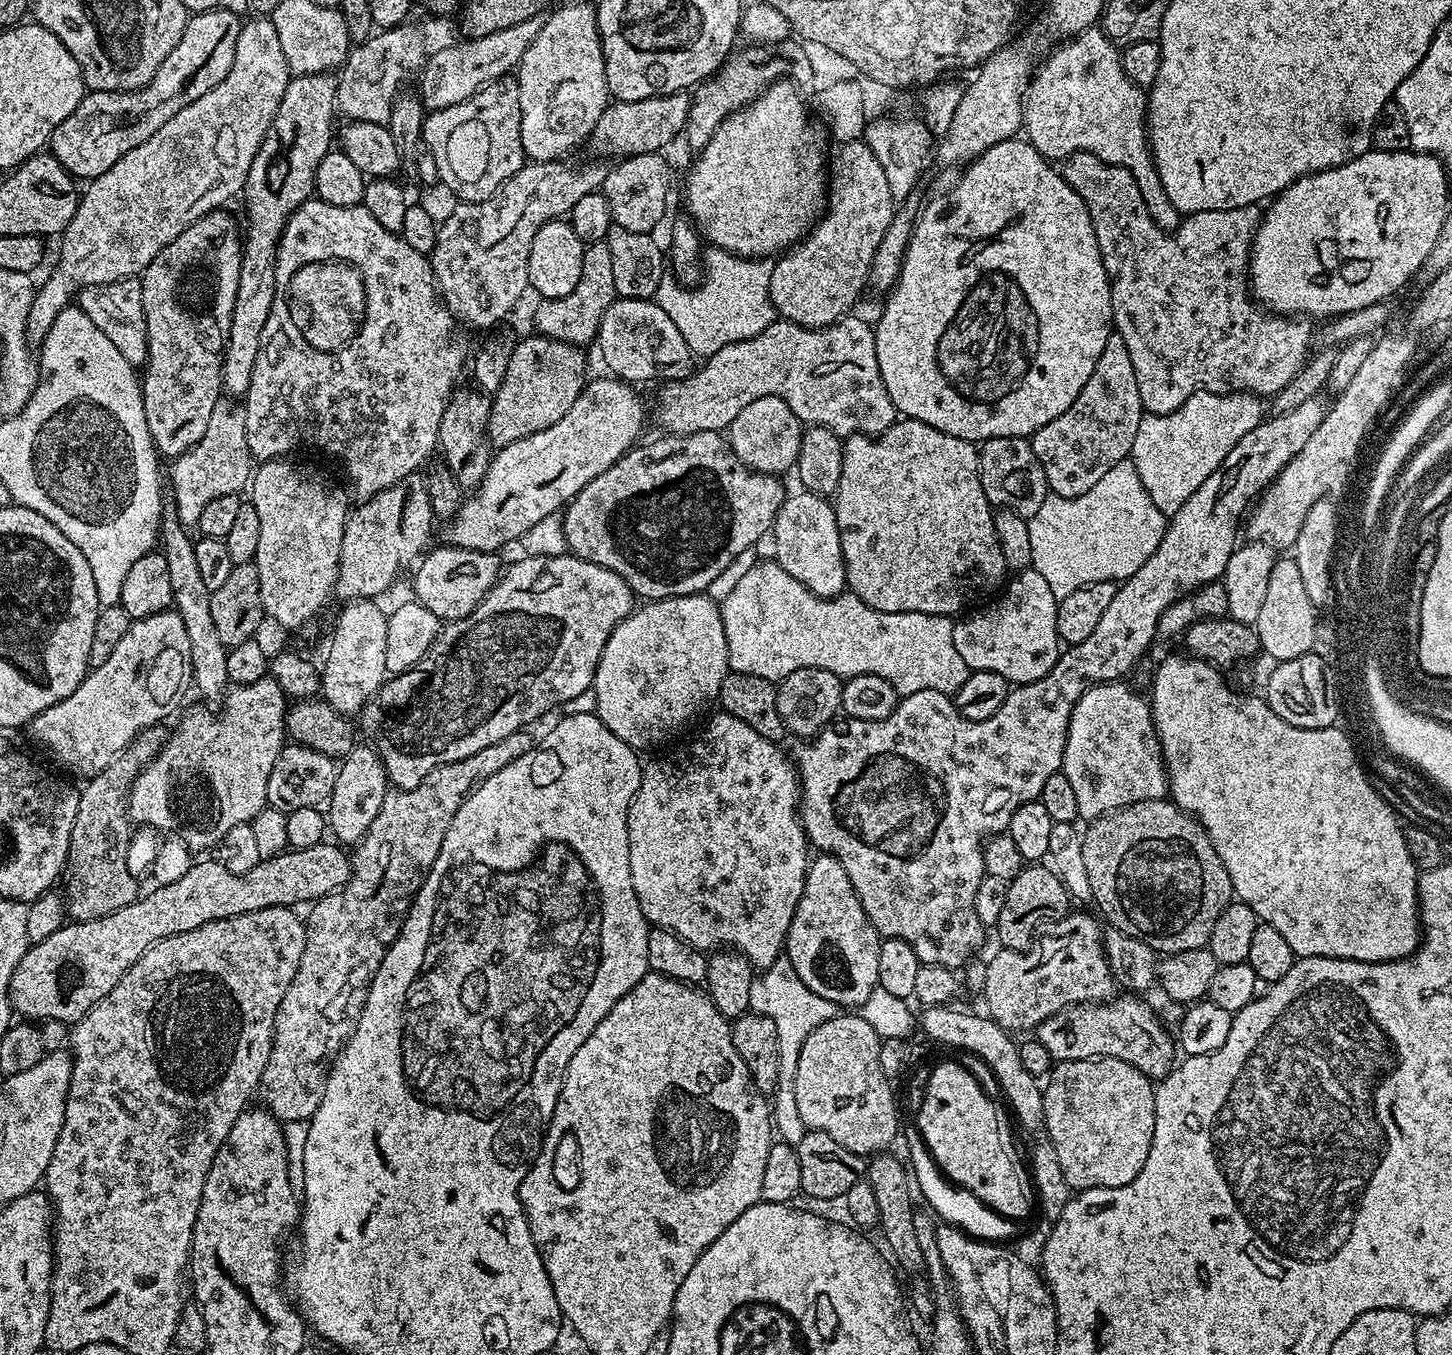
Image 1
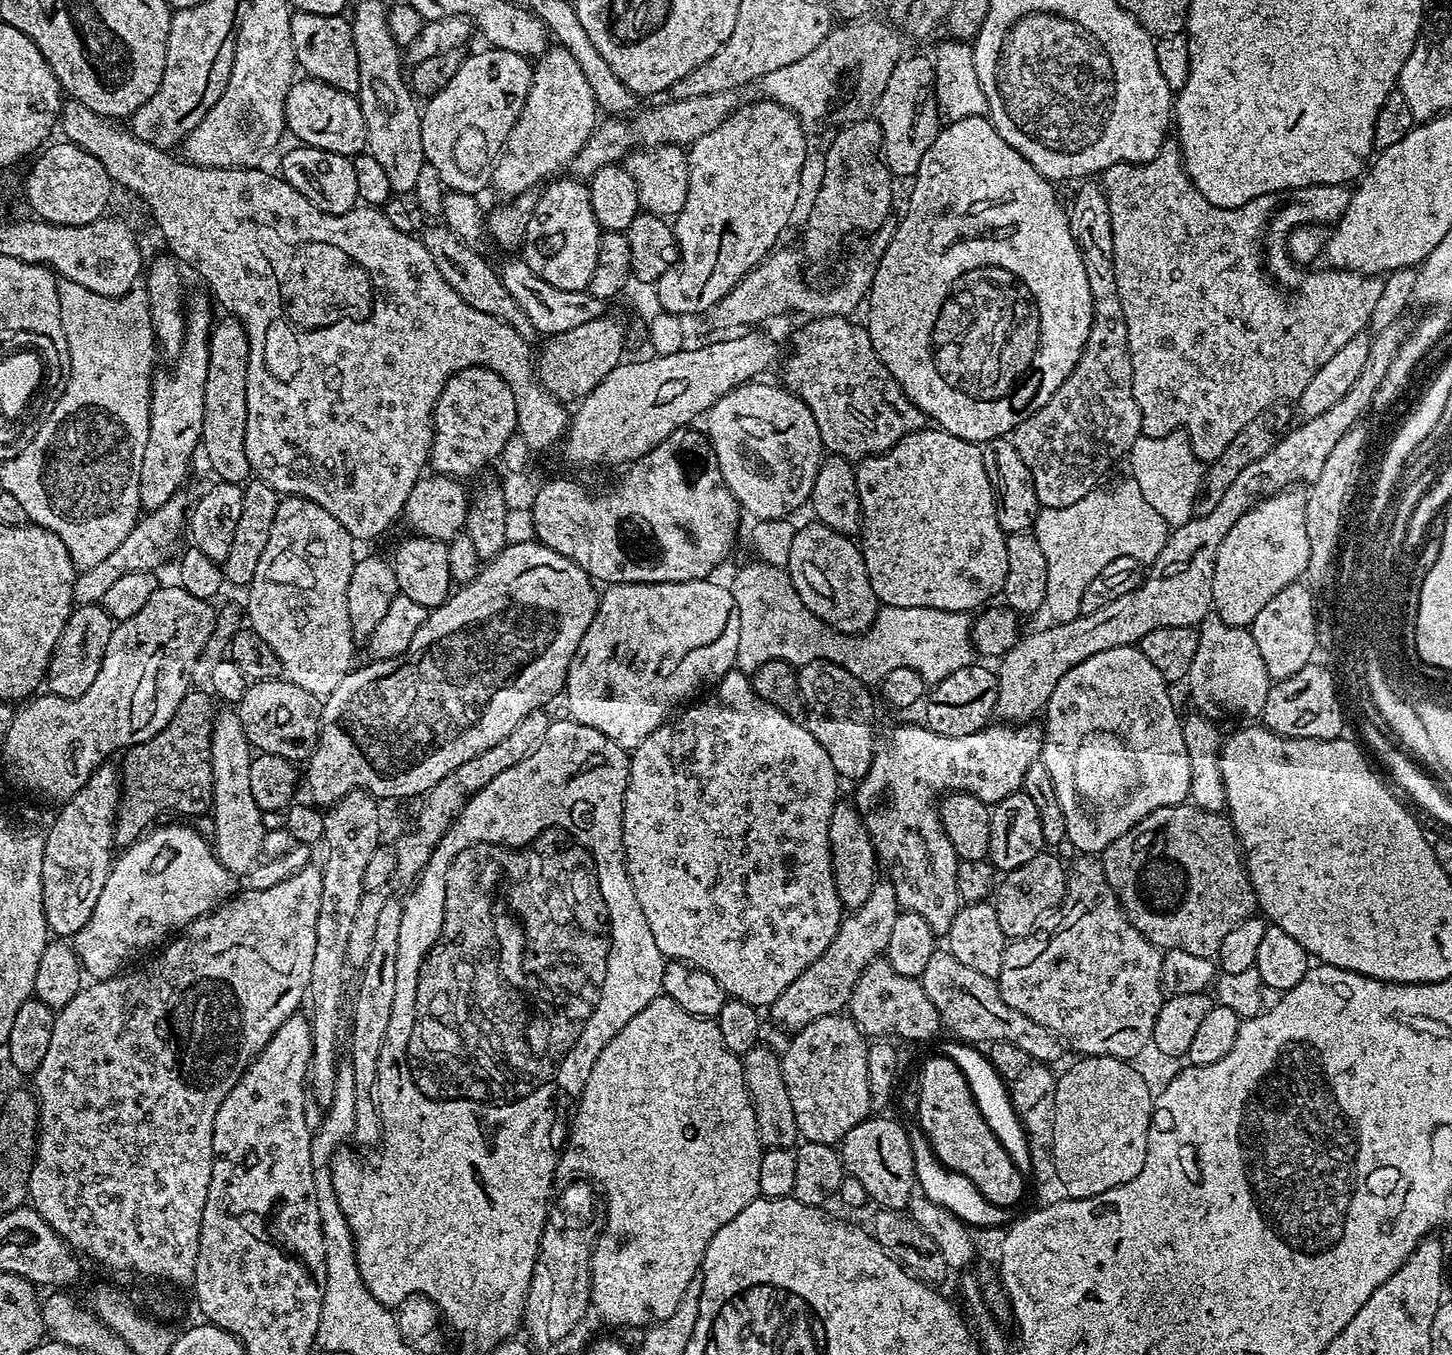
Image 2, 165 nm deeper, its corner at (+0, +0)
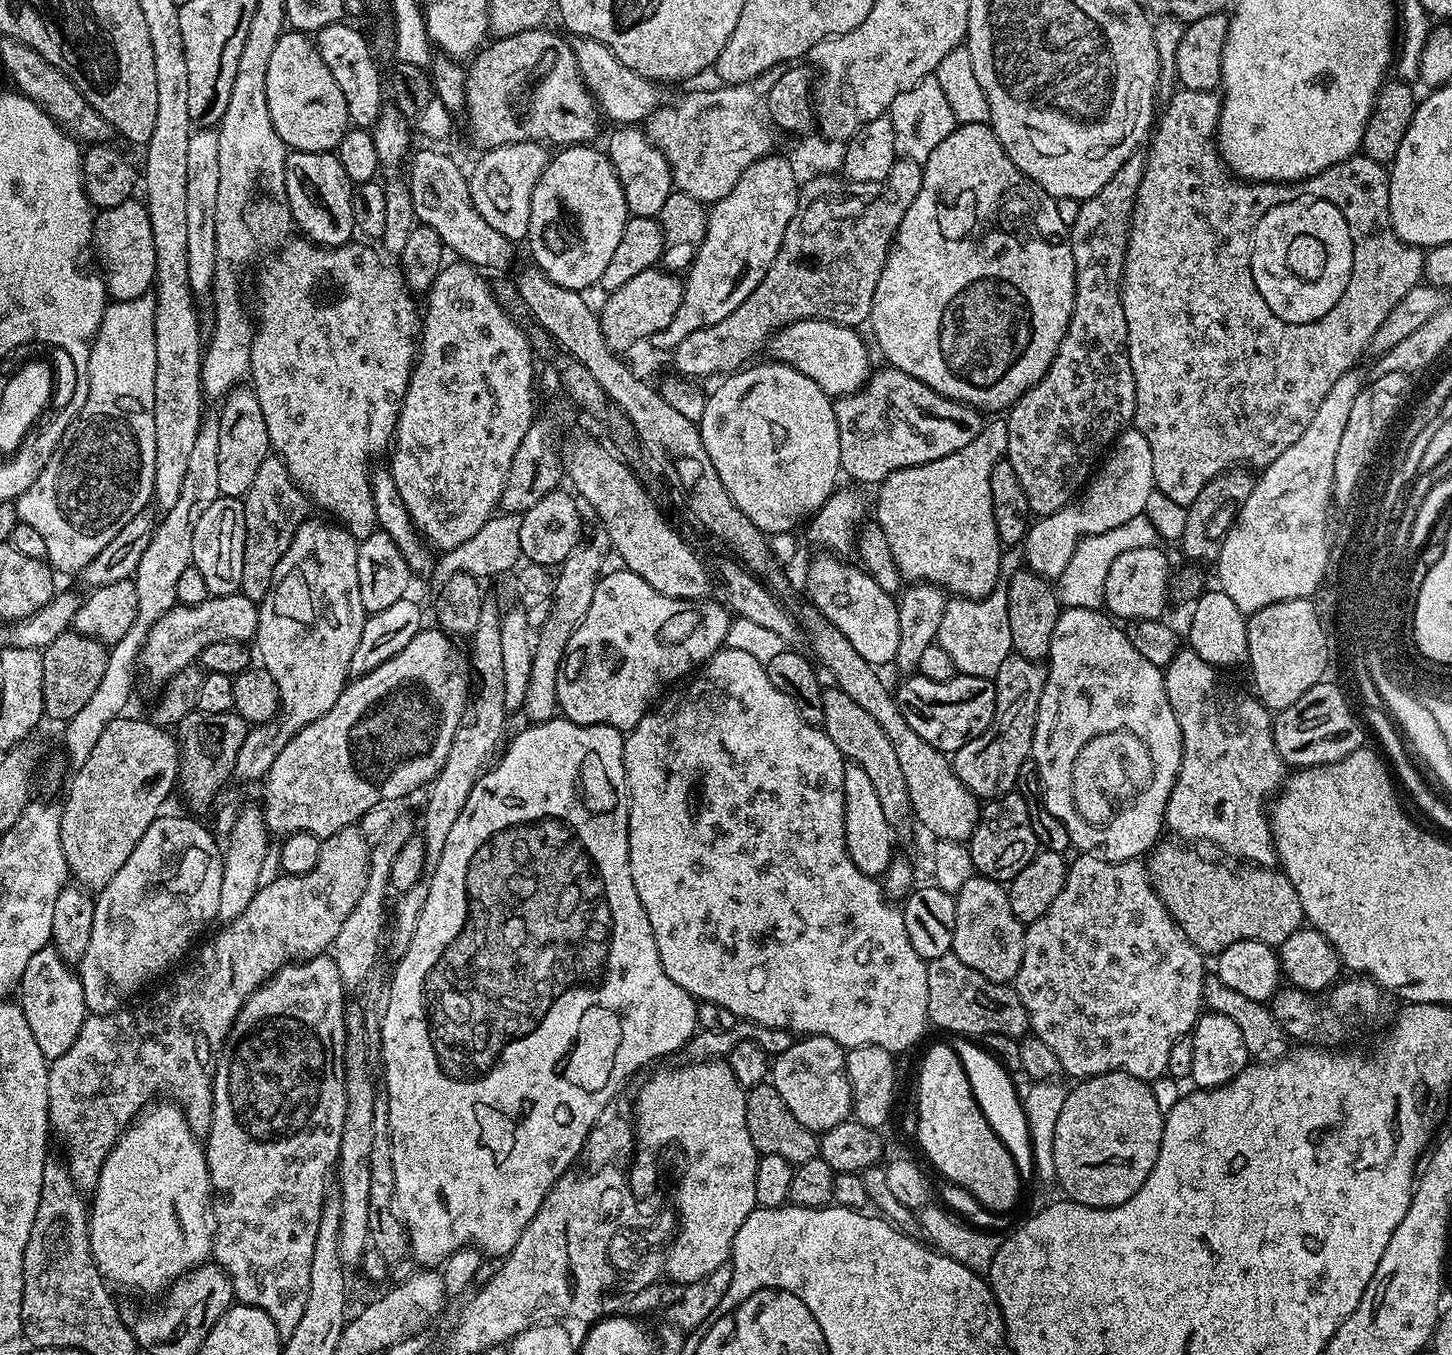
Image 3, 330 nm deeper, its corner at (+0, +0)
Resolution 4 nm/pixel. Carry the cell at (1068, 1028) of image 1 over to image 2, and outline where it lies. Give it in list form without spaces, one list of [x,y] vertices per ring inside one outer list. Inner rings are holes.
[[[938,950],[930,954],[930,963],[926,970],[918,977],[922,990],[926,990],[926,998],[934,1002],[934,1010],[938,1010],[941,1025],[945,1029],[949,1028],[953,1032],[953,1037],[964,1042],[971,1042],[976,1046],[984,1046],[991,1043],[1013,1043],[1014,1046],[1021,1047],[1029,1055],[1032,1062],[1039,1062],[1049,1066],[1055,1065],[1055,1060],[1060,1060],[1066,1053],[1065,1045],[1060,1037],[1056,1036],[1046,1026],[1038,1026],[1034,1018],[1026,1018],[1014,1010],[1014,1006],[1006,1006],[1006,998],[1002,998],[999,983],[993,977],[986,974],[978,974],[978,970],[970,970],[970,966],[958,962],[954,954],[947,950]]]

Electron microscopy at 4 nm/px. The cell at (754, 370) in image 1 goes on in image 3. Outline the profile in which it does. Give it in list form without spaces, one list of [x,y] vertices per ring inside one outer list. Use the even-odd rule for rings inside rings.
[[[883,367],[877,372],[875,369],[862,388],[849,396],[839,397],[834,404],[840,435],[840,467],[845,477],[848,475],[850,479],[857,480],[852,481],[857,485],[878,486],[886,477],[894,474],[894,470],[922,466],[926,462],[946,458],[946,454],[954,454],[954,450],[962,450],[962,446],[974,442],[982,427],[981,413],[969,404],[959,404],[956,400],[938,394],[902,370]]]

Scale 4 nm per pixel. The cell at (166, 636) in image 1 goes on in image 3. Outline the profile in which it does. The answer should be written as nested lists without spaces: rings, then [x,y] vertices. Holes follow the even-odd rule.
[[[242,594],[234,596],[209,596],[206,602],[198,606],[177,604],[148,631],[144,647],[140,649],[139,663],[148,671],[152,680],[165,682],[178,674],[184,667],[195,665],[202,650],[210,646],[210,642],[223,640],[239,640],[248,642],[255,637],[258,626],[257,601],[246,598]]]

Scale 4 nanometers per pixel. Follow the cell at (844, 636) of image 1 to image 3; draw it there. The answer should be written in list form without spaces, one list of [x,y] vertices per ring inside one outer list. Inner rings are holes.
[[[997,586],[980,600],[949,599],[941,625],[938,626],[935,643],[940,644],[946,654],[950,654],[957,673],[978,678],[996,677],[998,666],[1002,666],[1002,662],[1013,655],[1007,591]]]

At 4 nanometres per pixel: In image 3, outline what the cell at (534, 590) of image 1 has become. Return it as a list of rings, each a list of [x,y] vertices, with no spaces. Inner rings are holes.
[[[425,627],[414,638],[410,638],[410,642],[406,642],[406,646],[402,646],[402,650],[398,654],[394,654],[394,658],[382,662],[382,666],[370,670],[365,676],[357,676],[345,684],[338,702],[334,702],[334,706],[330,706],[330,710],[326,710],[326,714],[322,714],[322,718],[310,722],[297,736],[290,738],[290,742],[286,742],[282,754],[278,754],[278,758],[274,758],[274,766],[270,766],[268,775],[262,781],[264,822],[273,837],[283,838],[295,832],[309,832],[321,838],[329,836],[343,828],[353,827],[360,822],[356,820],[362,819],[371,808],[378,807],[383,800],[400,800],[407,792],[412,792],[422,784],[427,785],[436,779],[436,775],[440,773],[446,762],[446,754],[450,754],[450,742],[454,742],[454,734],[470,705],[470,690],[468,692],[470,660],[465,653],[463,656],[456,649],[455,643],[457,641],[439,627]]]

